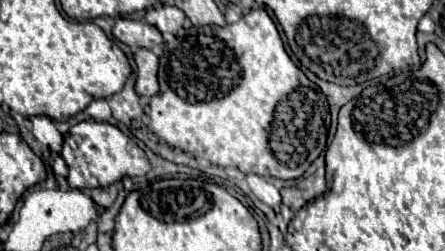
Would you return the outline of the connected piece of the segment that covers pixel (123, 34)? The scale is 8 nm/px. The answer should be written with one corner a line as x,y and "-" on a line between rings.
118,19
112,29
112,35
128,47
152,49
154,45
162,43
162,35
160,31
156,31
156,27
132,19

